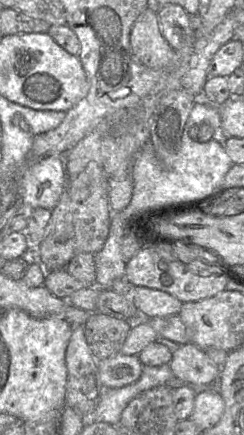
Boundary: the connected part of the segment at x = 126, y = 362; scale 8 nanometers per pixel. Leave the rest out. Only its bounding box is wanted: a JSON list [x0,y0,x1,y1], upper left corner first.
[97,352,142,388]

